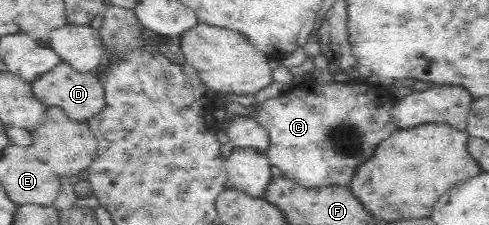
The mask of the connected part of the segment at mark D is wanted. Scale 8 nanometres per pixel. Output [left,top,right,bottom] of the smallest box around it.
[30,62,104,121]

